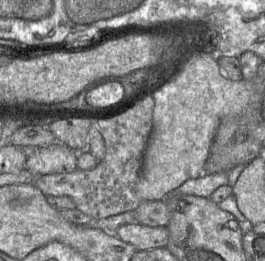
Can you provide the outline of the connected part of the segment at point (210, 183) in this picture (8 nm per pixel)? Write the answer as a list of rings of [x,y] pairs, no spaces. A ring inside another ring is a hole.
[[[239,164],[234,166],[227,173],[201,175],[198,178],[188,179],[175,189],[172,194],[209,198],[220,186],[228,185],[233,187],[246,165],[247,164]]]

